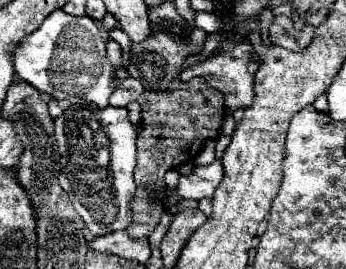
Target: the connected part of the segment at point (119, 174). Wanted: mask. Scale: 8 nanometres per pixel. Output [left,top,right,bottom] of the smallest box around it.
[53,104,137,234]

